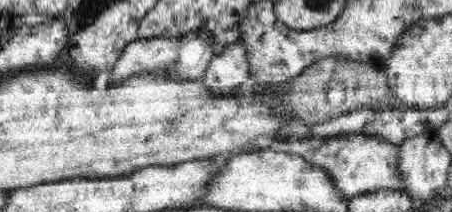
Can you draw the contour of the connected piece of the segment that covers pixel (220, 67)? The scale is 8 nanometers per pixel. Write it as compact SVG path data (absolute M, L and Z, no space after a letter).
M239 39L227 48L221 55L214 55L207 71L203 85L214 97L231 97L239 85L243 85L249 74L249 59L247 59L245 44Z

